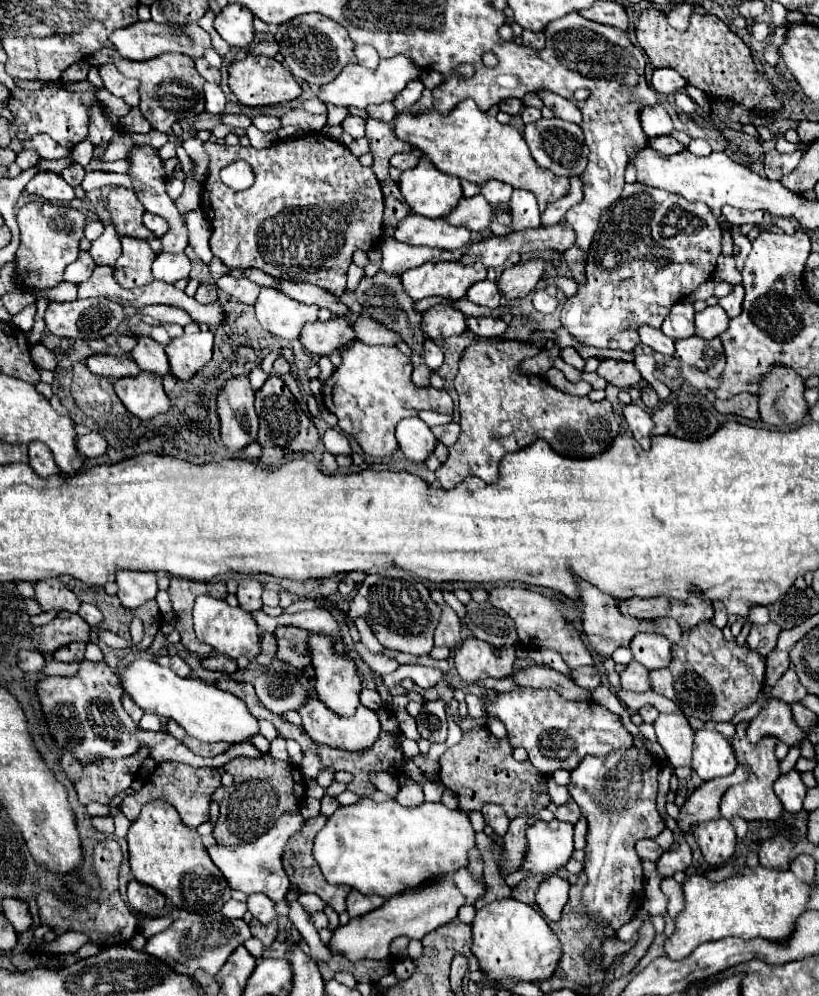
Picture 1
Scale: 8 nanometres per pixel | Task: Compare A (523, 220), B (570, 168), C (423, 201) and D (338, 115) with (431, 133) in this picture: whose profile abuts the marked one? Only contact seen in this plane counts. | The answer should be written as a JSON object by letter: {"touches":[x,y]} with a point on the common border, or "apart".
{"A":{"touches":[533,195]},"B":{"touches":[537,162]},"C":{"touches":[441,170]},"D":"apart"}

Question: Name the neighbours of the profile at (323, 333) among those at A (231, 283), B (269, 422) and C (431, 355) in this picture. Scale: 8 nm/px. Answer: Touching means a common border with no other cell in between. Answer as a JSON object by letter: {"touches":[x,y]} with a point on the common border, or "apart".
{"A":"apart","B":"apart","C":"apart"}

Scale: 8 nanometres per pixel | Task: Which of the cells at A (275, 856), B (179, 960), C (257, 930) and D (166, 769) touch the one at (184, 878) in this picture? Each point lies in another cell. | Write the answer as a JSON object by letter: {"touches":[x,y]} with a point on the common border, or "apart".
{"A":{"touches":[218,868]},"B":{"touches":[194,913]},"C":"apart","D":{"touches":[171,805]}}

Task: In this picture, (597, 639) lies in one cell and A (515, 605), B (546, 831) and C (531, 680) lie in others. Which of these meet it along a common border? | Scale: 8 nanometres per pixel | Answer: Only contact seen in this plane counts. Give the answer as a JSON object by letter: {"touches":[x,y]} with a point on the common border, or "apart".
{"A":{"touches":[587,643]},"B":"apart","C":"apart"}

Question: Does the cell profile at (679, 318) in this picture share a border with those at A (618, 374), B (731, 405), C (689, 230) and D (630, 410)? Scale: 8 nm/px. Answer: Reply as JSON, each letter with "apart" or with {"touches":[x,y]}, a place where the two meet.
{"A":"apart","B":"apart","C":{"touches":[669,312]},"D":"apart"}

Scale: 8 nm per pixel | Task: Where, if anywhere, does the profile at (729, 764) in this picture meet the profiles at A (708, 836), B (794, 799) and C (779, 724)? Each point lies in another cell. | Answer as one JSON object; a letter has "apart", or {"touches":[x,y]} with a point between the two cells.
{"A":"apart","B":"apart","C":"apart"}

